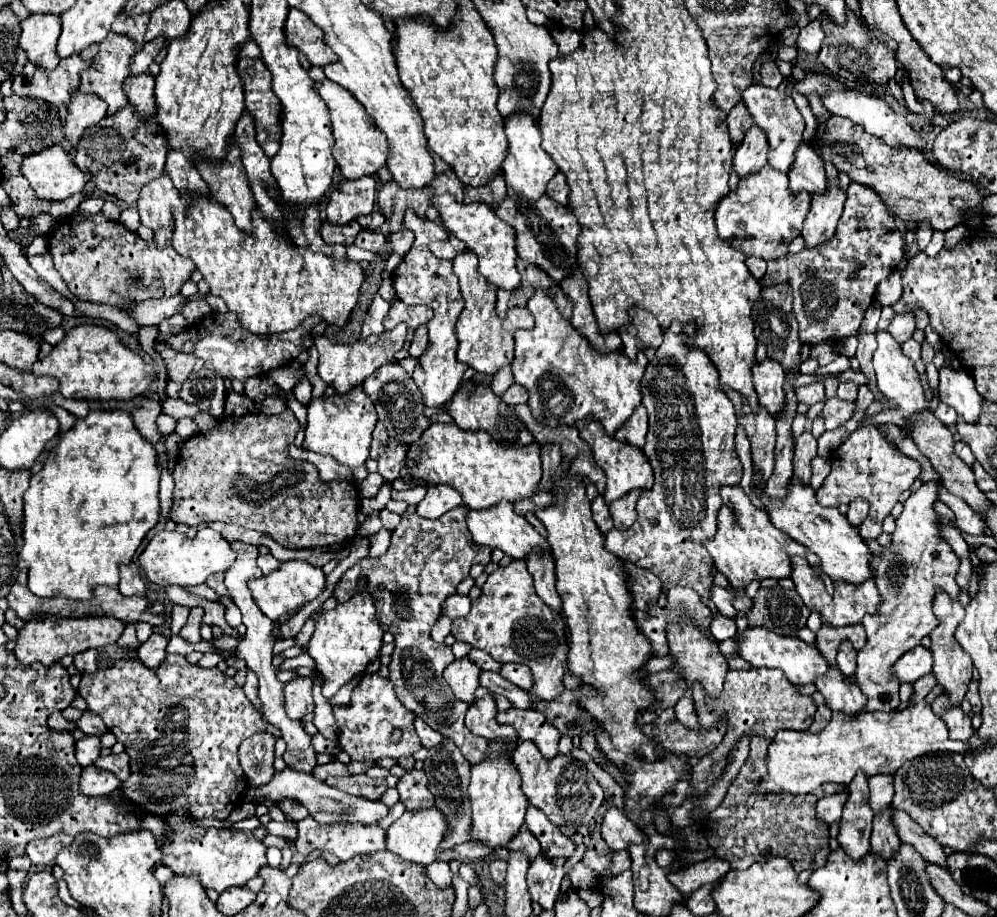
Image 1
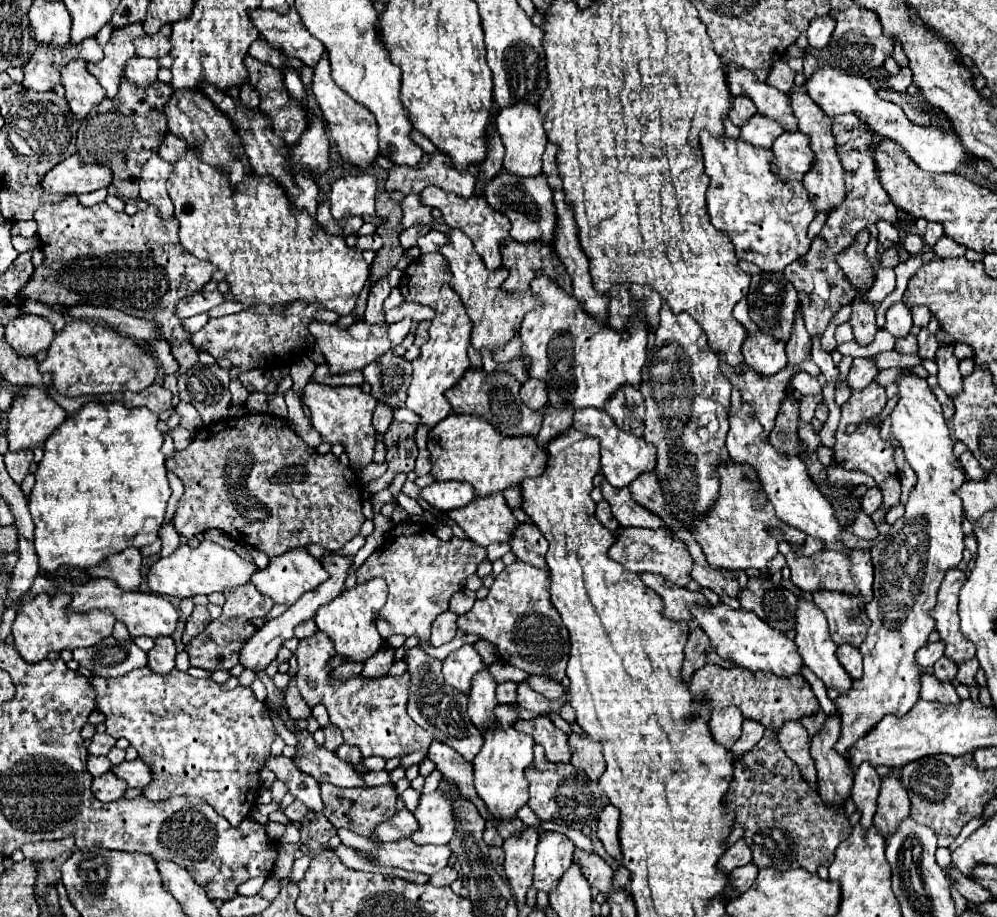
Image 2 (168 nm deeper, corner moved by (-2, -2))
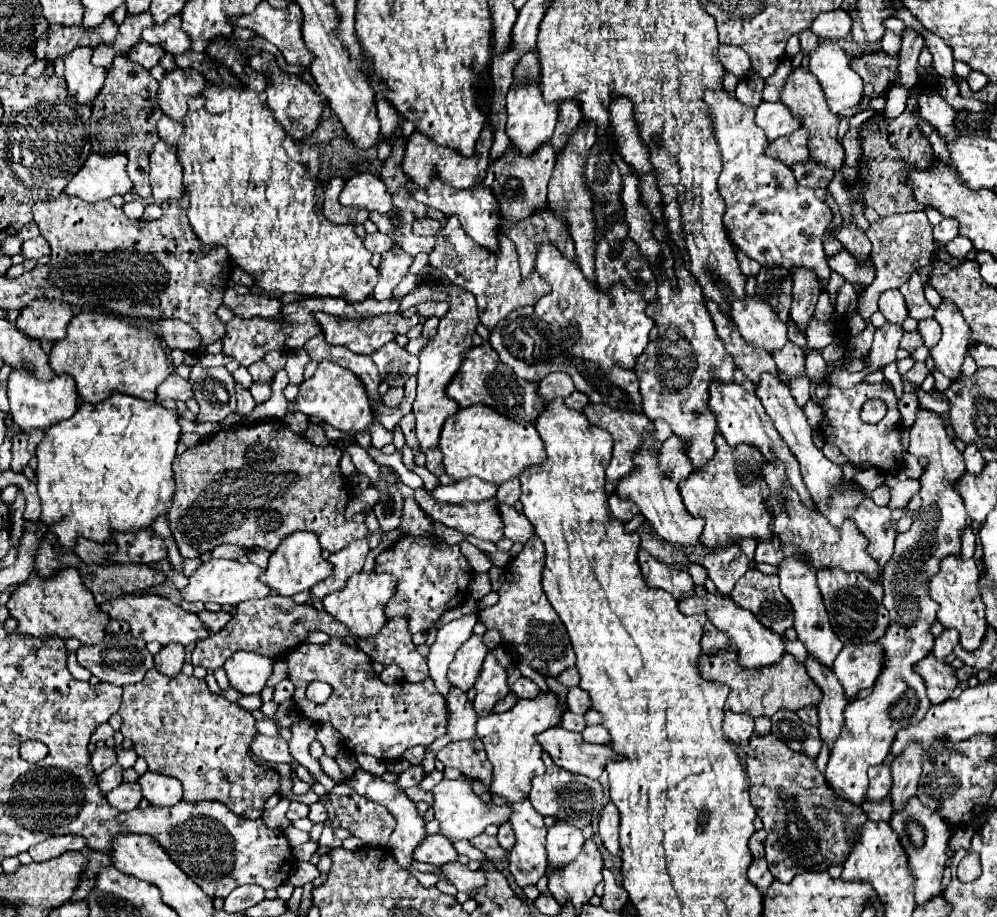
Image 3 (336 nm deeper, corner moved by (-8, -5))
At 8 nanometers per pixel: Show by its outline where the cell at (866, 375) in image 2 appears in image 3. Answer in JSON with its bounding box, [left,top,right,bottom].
[866,324,904,370]

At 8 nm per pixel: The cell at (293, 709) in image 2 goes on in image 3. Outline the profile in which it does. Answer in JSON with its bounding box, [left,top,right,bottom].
[290,716,334,792]

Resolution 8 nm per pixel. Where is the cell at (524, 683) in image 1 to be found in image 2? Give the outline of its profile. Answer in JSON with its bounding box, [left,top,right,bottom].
[528,675,568,699]

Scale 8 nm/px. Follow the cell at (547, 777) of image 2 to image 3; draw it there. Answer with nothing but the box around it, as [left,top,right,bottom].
[528,752,604,828]

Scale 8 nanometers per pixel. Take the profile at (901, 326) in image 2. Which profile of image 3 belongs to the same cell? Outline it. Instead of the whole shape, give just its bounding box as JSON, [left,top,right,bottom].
[878,290,908,326]

